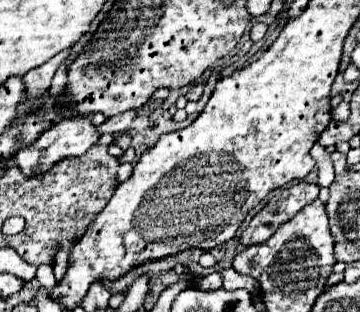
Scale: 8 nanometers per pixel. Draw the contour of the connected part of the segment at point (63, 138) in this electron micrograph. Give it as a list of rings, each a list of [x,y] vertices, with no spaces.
[[[74,117],[72,121],[60,121],[60,125],[54,125],[52,129],[48,129],[48,133],[42,133],[38,137],[36,145],[30,145],[28,149],[20,149],[20,153],[16,153],[18,167],[28,177],[46,173],[56,161],[60,161],[64,157],[80,157],[80,155],[84,155],[98,139],[100,139],[98,127],[86,117]]]

